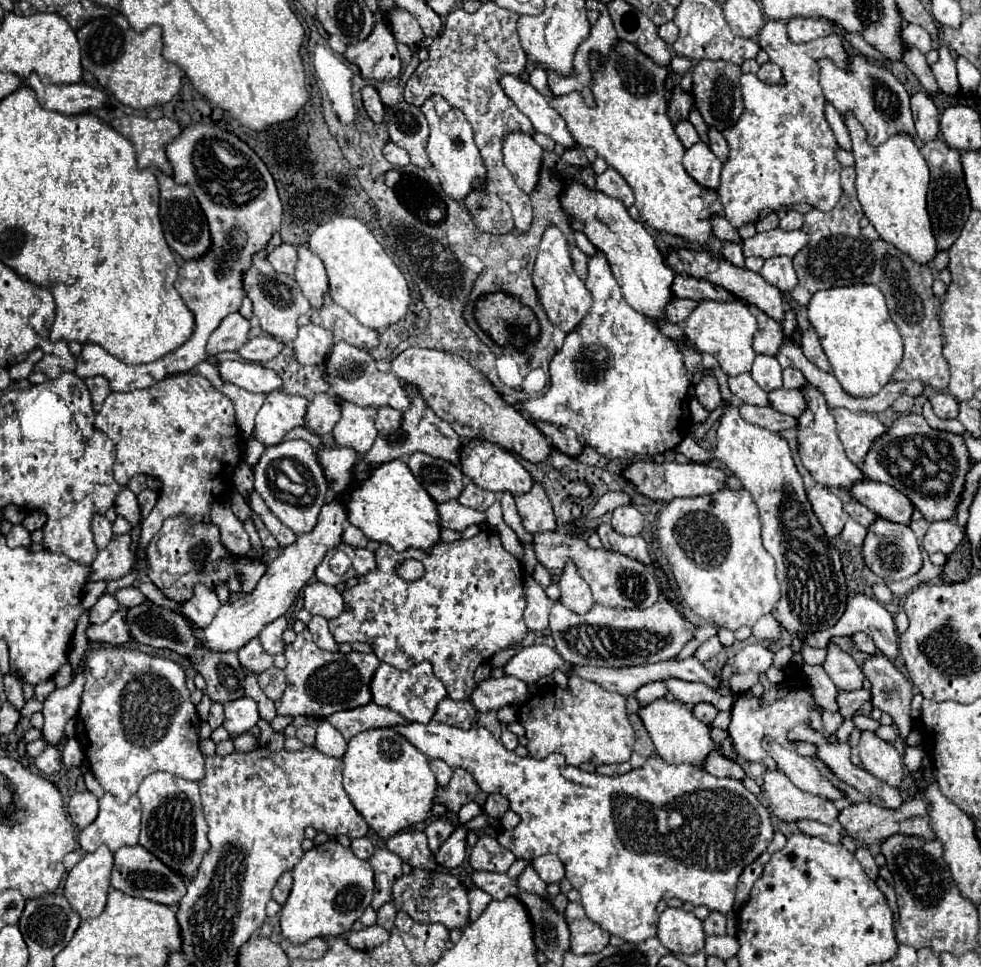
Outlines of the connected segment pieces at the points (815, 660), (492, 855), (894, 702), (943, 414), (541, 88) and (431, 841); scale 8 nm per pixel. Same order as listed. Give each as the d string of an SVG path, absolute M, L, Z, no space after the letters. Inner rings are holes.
M802 646L802 658L806 664L810 666L816 666L816 664L824 664L824 658L826 658L826 650L820 650L820 648L810 648L810 646Z
M480 836L476 846L470 850L470 866L474 870L486 870L486 872L508 872L508 868L516 862L514 854L510 850L502 848L496 838Z
M886 656L868 658L862 670L864 676L872 682L872 706L888 712L900 732L900 738L908 740L912 732L912 684Z
M936 394L932 400L934 414L942 420L952 420L958 416L958 400L952 394Z
M540 66L538 68L534 68L530 74L528 74L528 82L538 90L538 92L542 92L546 98L552 98L552 92L548 90L548 86L546 86L546 80L548 80L548 76L546 76L546 70L542 70Z
M436 820L436 822L428 824L428 828L426 828L424 832L426 832L426 836L428 836L428 846L430 846L430 850L436 852L436 850L444 844L444 840L454 832L454 828L452 828L450 822Z

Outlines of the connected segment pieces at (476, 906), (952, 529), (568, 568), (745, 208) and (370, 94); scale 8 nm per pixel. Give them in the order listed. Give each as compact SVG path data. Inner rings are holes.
M474 888L474 890L468 892L468 900L470 900L470 922L474 922L474 920L478 920L478 916L484 912L484 908L486 908L488 902L492 900L492 896L486 894L484 890Z
M950 520L932 522L926 536L924 536L924 540L922 540L922 546L928 554L942 552L942 554L948 556L960 544L962 532L964 532L964 528L956 522L950 522Z
M566 562L564 570L562 570L562 576L560 576L560 592L562 592L562 598L560 602L570 608L572 612L576 614L584 614L592 608L594 604L594 598L590 594L590 588L588 584L582 580L582 576L578 574L578 568L574 566L574 562Z
M768 20L758 36L758 44L770 56L770 62L778 64L784 74L784 84L764 84L752 74L742 74L742 98L744 98L744 112L734 128L724 130L724 138L730 146L730 158L722 168L722 184L720 184L720 198L726 212L726 218L732 226L740 228L748 222L756 222L760 216L790 204L810 204L818 210L832 210L840 200L840 164L834 158L836 138L824 120L824 94L818 84L818 58L834 58L838 66L846 66L846 50L836 34L816 38L806 44L792 44L786 34L786 22L782 20Z
M364 86L362 88L362 102L364 102L364 108L366 108L368 116L372 118L372 122L380 124L382 118L384 118L384 104L382 104L374 86Z

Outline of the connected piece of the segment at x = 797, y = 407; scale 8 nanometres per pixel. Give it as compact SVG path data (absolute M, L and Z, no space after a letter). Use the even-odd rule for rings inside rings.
M778 388L778 390L772 390L768 394L768 400L770 400L770 406L782 414L790 414L794 418L798 418L804 408L806 408L806 402L800 394L800 390L786 390L786 388Z

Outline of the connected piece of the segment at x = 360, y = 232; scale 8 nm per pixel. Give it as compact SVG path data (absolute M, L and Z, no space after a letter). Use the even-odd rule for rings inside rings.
M332 218L312 232L308 246L324 262L330 298L356 316L358 322L370 326L372 330L382 330L396 324L406 314L410 292L404 274L360 220Z

